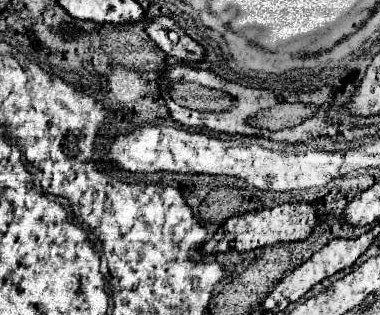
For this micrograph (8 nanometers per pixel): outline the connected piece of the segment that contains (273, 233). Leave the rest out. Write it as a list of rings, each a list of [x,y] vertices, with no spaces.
[[[287,203],[287,205],[275,205],[275,207],[267,207],[261,211],[249,211],[237,217],[227,219],[217,233],[213,235],[213,251],[249,251],[249,249],[257,249],[257,247],[265,247],[265,245],[273,245],[273,243],[287,243],[287,241],[303,241],[307,239],[315,227],[319,223],[319,213],[315,209],[315,203]]]

